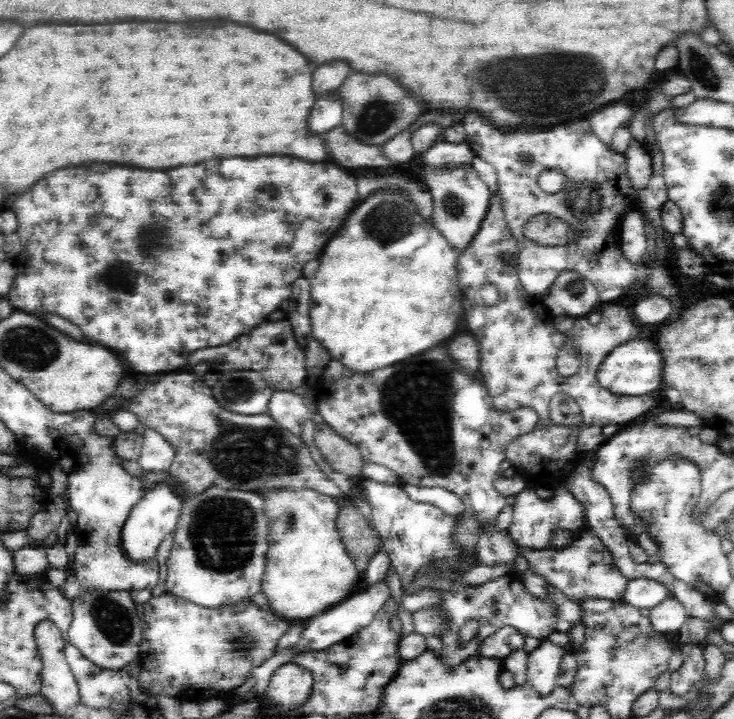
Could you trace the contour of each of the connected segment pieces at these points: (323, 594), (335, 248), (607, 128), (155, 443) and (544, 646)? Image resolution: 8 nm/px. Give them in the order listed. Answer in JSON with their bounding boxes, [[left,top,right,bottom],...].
[[259,486,362,620],[310,189,464,374],[589,103,632,142],[140,427,174,472],[527,639,563,696]]

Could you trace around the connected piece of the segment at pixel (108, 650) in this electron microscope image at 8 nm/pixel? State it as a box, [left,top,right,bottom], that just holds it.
[69,590,143,670]

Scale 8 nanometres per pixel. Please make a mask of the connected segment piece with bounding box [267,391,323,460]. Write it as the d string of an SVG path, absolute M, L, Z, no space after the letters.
M274 391L272 393L267 412L284 430L298 436L312 450L314 460L322 460L320 452L316 450L314 432L316 423L312 420L312 413L306 399L292 391Z

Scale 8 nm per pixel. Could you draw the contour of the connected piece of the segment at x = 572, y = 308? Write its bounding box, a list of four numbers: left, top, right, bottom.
[541,269,598,317]

